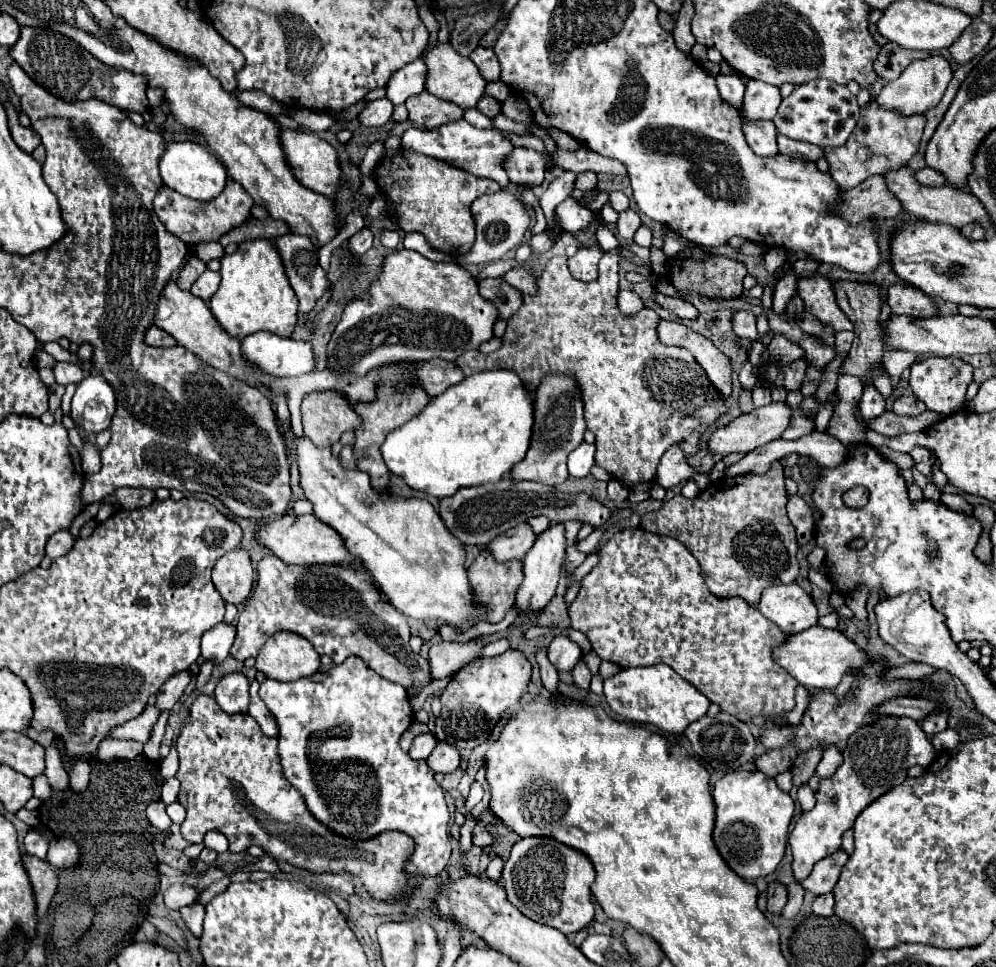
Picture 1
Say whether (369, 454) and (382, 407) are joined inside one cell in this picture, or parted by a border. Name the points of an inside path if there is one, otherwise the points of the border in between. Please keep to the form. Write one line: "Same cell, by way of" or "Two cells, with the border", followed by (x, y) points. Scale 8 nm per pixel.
Same cell, by way of (371, 417)

